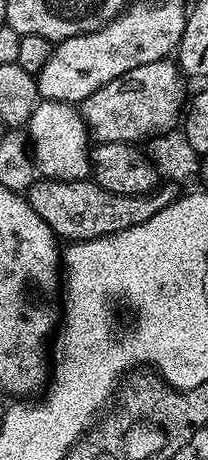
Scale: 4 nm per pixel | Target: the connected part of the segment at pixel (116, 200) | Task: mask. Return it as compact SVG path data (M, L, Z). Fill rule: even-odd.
M40 177L27 189L25 197L33 212L45 220L52 234L73 243L103 238L106 234L116 234L149 220L149 216L161 212L180 197L178 188L174 181L164 181L148 194L118 194L101 188L94 180L66 182Z

